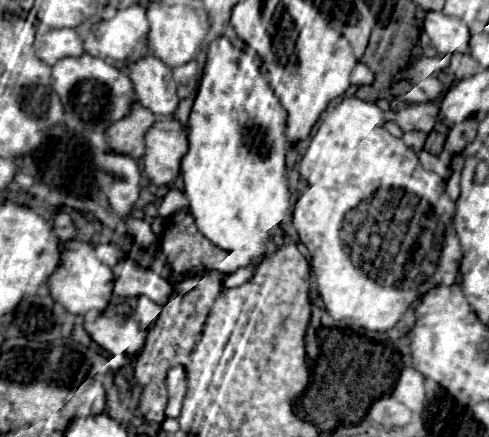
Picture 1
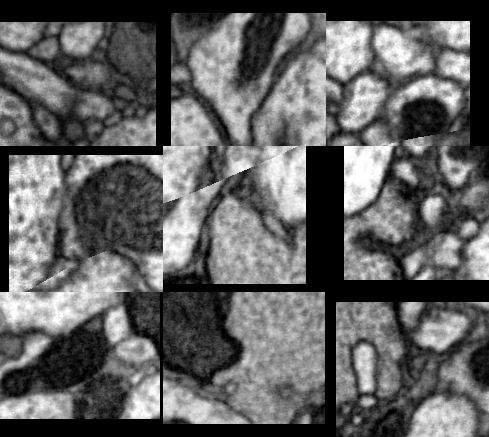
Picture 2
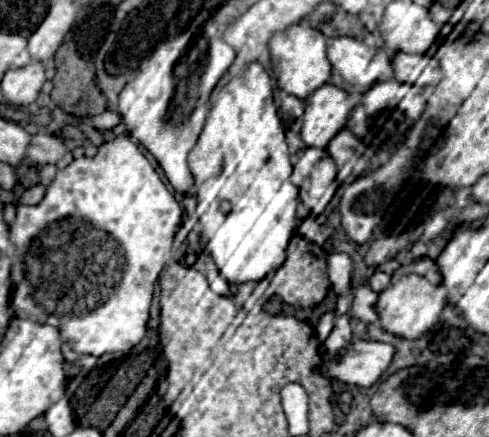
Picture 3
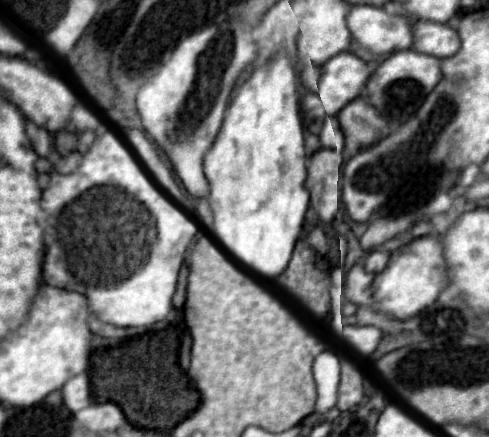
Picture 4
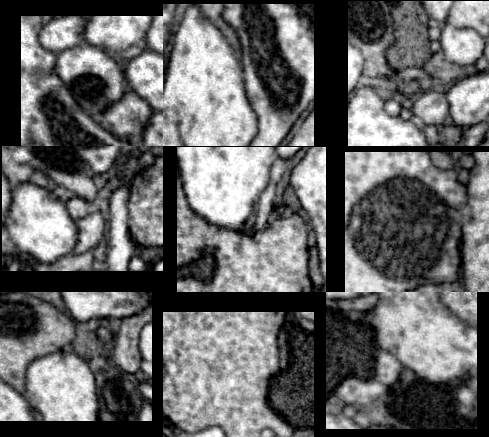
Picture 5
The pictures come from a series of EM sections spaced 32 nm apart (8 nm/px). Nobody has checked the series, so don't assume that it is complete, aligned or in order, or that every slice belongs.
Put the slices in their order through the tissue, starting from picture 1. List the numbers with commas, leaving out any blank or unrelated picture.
1, 2, 3, 4, 5

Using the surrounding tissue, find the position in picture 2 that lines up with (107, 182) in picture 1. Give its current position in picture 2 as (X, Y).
(470, 157)

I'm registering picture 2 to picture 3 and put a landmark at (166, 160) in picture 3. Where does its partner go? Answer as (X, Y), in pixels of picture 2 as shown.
(229, 122)

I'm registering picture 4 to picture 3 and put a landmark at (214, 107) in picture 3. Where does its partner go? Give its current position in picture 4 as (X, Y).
(234, 103)

